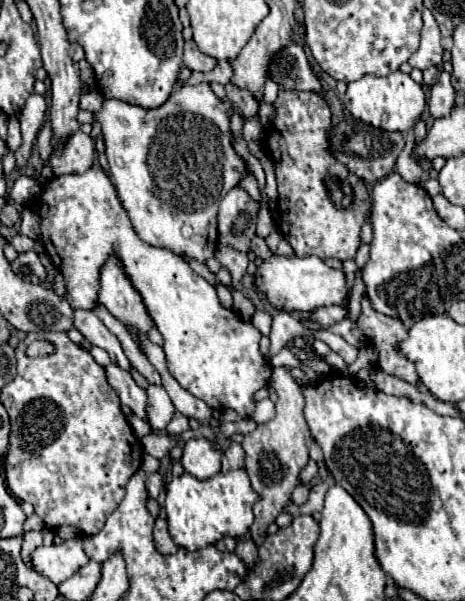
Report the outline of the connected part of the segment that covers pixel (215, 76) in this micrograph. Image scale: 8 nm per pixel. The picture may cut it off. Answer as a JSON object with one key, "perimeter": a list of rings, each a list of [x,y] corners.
{"perimeter":[[[220,60],[212,71],[208,73],[192,72],[188,81],[177,80],[177,84],[182,86],[185,84],[197,85],[202,82],[217,82],[226,85],[226,83],[230,82],[232,76],[233,68],[231,63],[226,60]]]}

